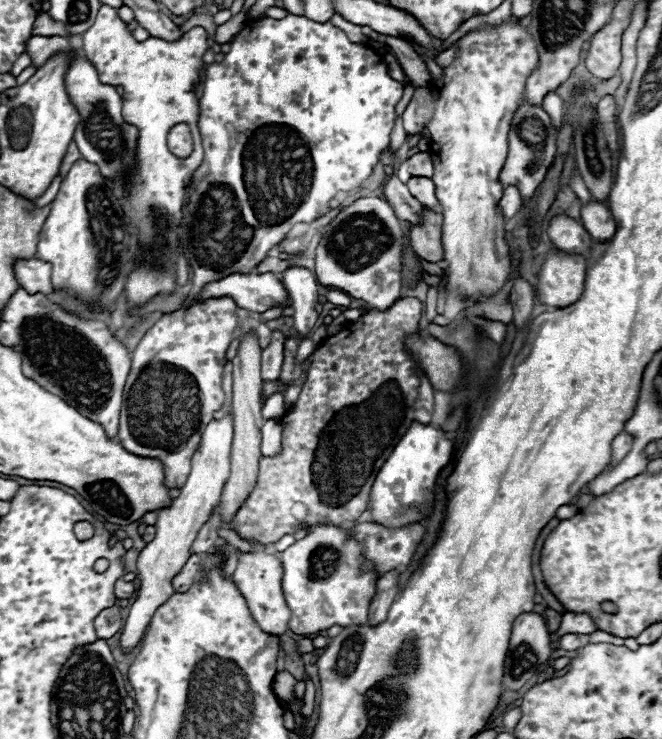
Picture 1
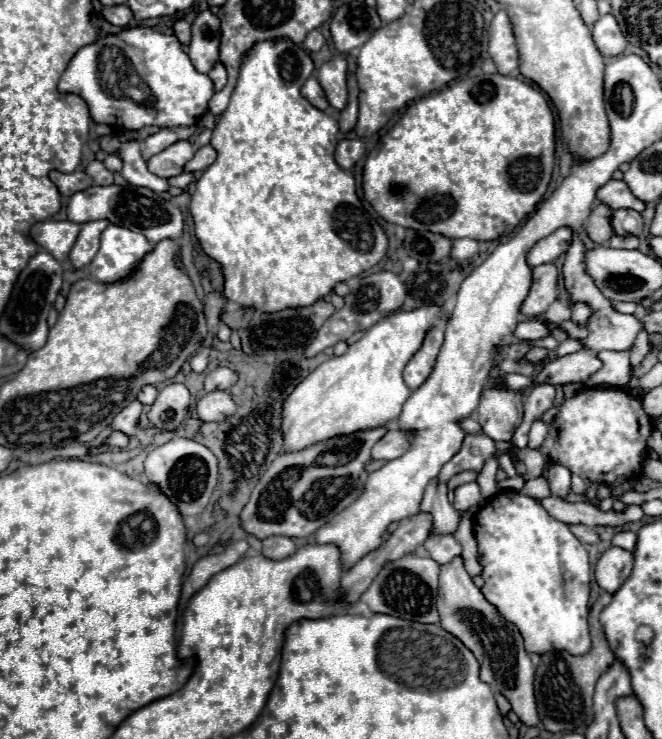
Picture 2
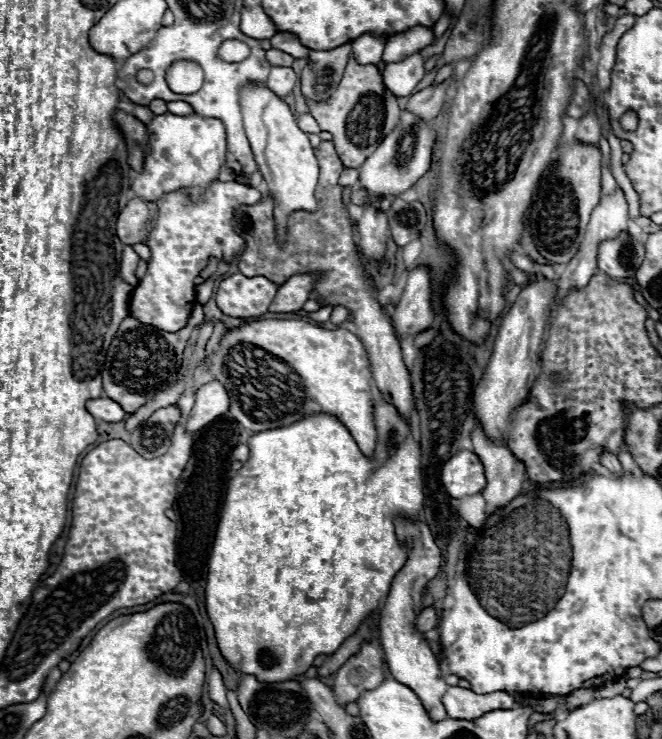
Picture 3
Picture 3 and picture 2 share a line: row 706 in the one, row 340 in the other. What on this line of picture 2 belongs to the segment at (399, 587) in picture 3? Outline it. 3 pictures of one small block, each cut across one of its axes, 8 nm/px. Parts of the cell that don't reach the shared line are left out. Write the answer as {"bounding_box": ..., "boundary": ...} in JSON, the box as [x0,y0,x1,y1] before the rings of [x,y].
{"bounding_box":[404,328,444,390],"boundary":[[[432,328],[424,338],[422,348],[412,356],[412,360],[404,368],[404,382],[408,384],[410,390],[416,390],[430,376],[442,344],[444,332],[440,328]]]}

